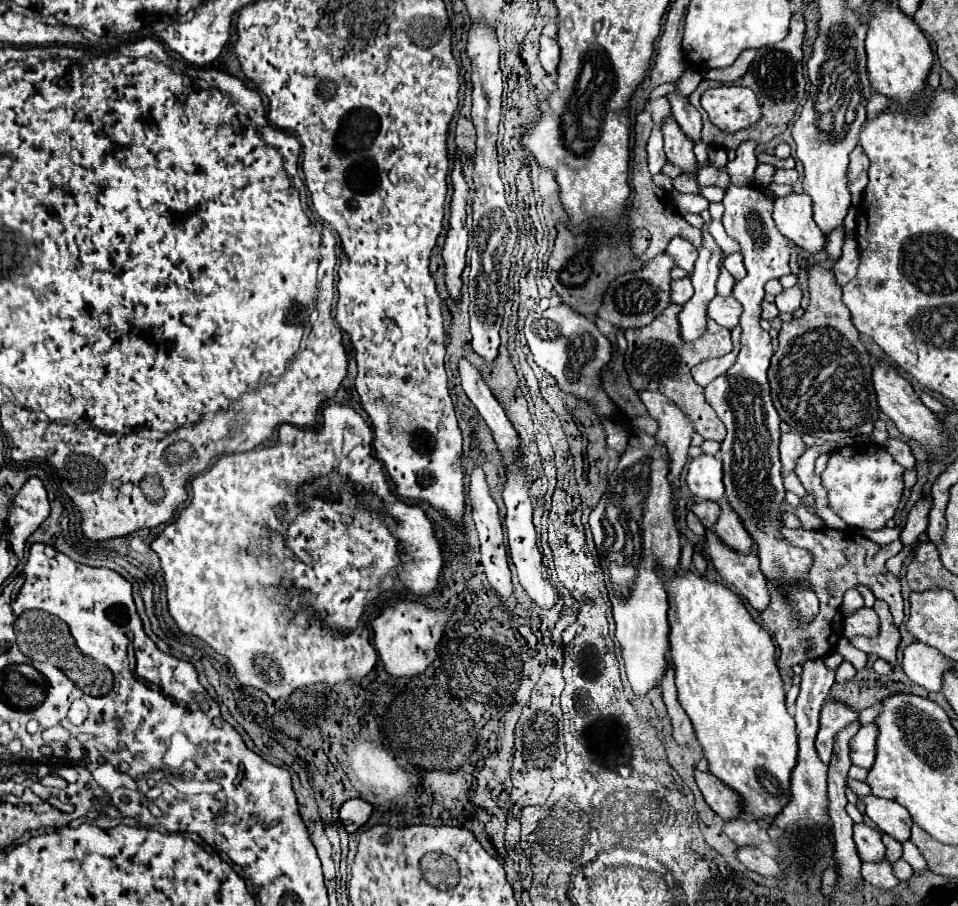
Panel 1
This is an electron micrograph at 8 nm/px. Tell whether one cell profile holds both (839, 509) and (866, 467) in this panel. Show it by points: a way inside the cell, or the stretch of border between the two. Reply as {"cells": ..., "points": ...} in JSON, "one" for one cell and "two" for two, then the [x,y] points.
{"cells":"one","points":[[864,478]]}

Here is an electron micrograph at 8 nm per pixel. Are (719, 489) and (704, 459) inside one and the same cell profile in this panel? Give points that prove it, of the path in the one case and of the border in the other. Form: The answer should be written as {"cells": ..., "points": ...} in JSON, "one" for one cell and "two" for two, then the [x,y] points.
{"cells":"one","points":[[712,474]]}

